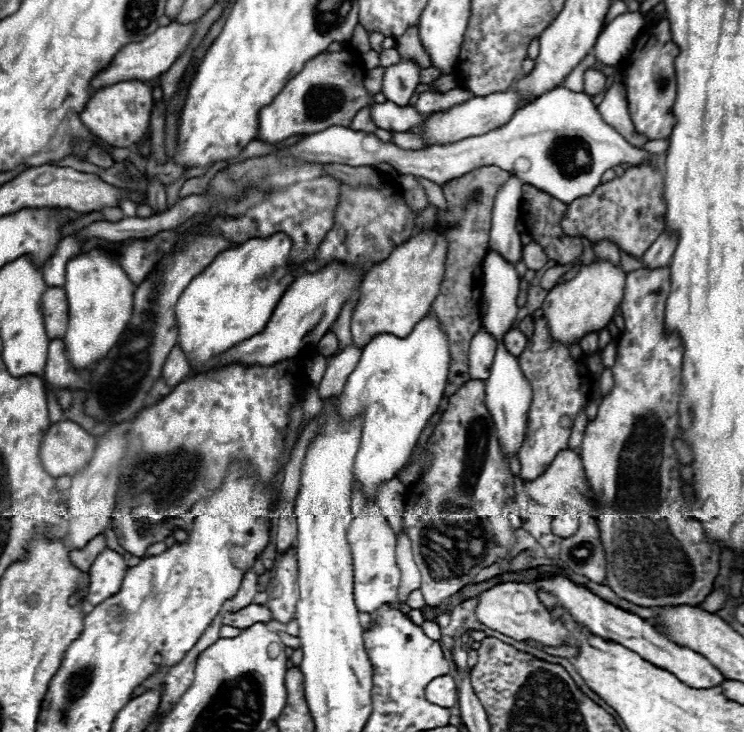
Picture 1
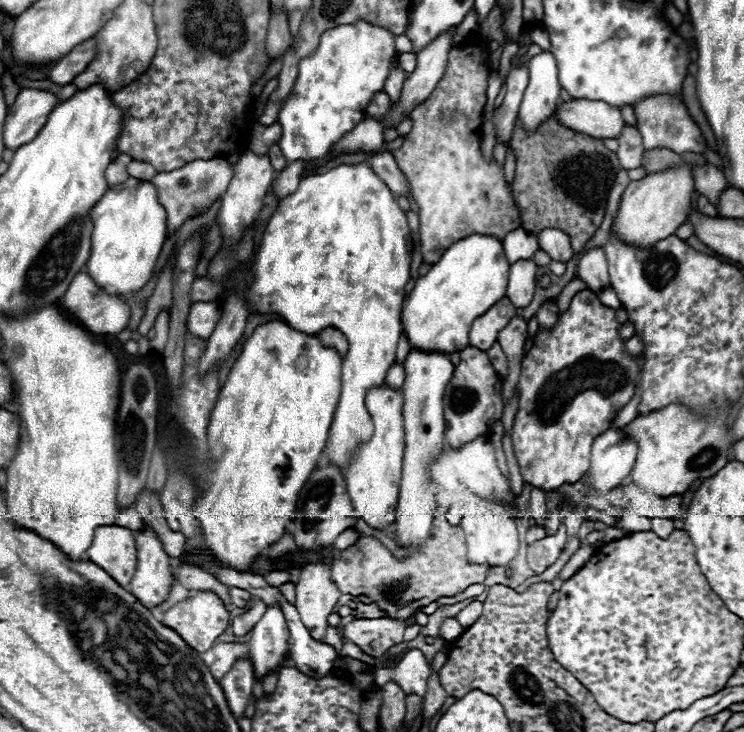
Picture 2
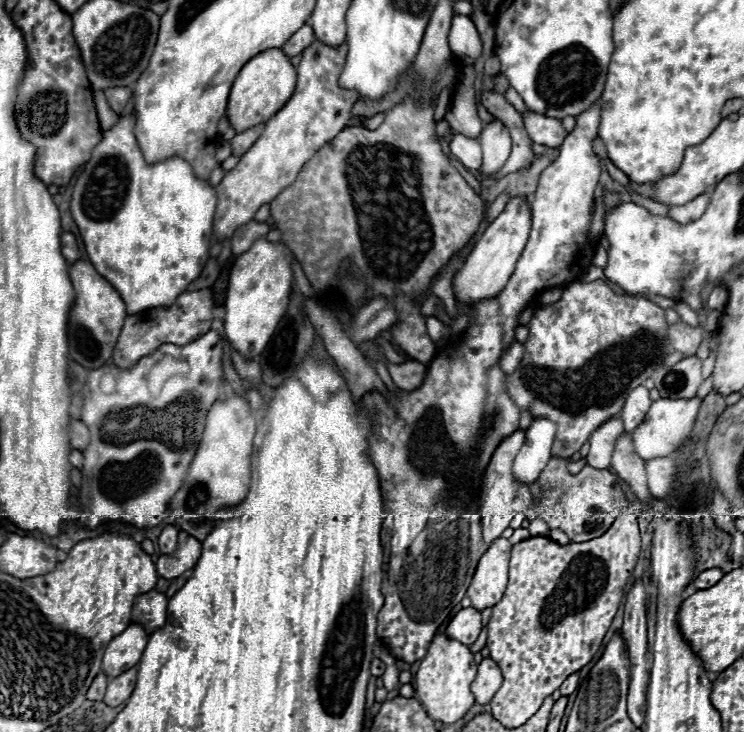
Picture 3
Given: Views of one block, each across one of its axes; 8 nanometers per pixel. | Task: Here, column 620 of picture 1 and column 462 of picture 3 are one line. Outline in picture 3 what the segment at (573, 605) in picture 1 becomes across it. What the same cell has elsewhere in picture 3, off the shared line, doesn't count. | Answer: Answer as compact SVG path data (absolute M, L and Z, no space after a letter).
M462 608L448 624L446 628L446 636L450 640L456 640L460 644L474 644L478 634L482 630L482 622L480 622L480 610L476 608Z

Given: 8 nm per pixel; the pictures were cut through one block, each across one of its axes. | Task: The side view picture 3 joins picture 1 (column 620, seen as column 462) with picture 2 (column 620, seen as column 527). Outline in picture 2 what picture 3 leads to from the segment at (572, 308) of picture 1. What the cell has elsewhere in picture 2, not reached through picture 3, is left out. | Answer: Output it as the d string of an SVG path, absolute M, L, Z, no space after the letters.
M682 164L680 168L670 168L664 172L656 172L644 176L642 180L630 182L622 194L618 214L612 222L610 232L624 244L636 248L652 248L656 242L672 236L680 224L686 222L690 204L692 204L694 180L690 174L690 164Z

